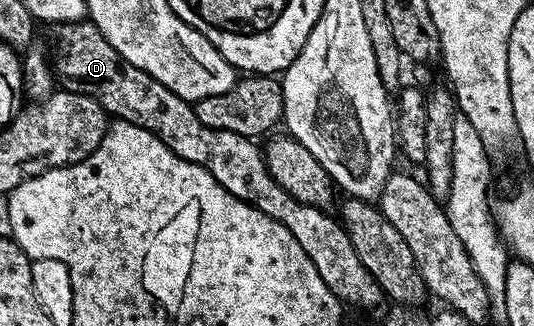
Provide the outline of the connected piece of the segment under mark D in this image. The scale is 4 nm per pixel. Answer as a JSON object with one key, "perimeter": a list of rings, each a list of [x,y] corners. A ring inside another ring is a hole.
{"perimeter":[[[67,23],[60,31],[61,51],[65,56],[58,63],[56,60],[55,71],[60,78],[61,75],[65,78],[64,86],[68,90],[90,95],[99,100],[101,108],[110,116],[125,119],[158,135],[163,145],[167,145],[167,149],[175,152],[180,159],[207,168],[211,177],[215,177],[227,193],[267,213],[267,217],[279,220],[293,234],[295,241],[303,245],[303,253],[311,257],[311,265],[315,265],[315,269],[319,269],[319,277],[323,277],[323,285],[327,285],[327,289],[331,289],[342,304],[377,307],[383,303],[381,286],[371,273],[367,273],[363,261],[359,261],[359,253],[355,253],[355,245],[351,245],[351,237],[344,226],[334,216],[333,220],[328,210],[300,203],[291,197],[291,193],[287,193],[287,189],[271,177],[262,148],[256,147],[250,136],[202,125],[186,100],[171,93],[171,89],[155,81],[155,77],[126,63],[94,23]]]}

